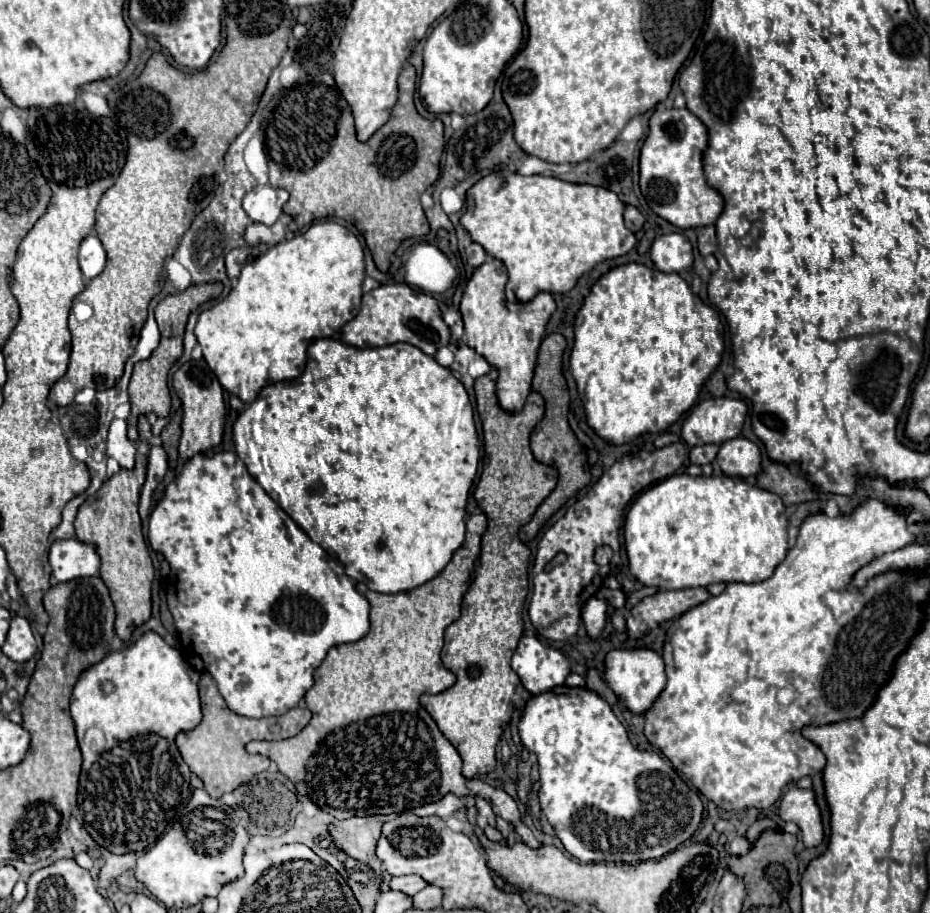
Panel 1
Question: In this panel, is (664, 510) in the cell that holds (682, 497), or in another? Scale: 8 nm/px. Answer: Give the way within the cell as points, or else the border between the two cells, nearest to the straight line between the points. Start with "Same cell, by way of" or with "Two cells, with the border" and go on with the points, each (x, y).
Same cell, by way of (665, 505)

